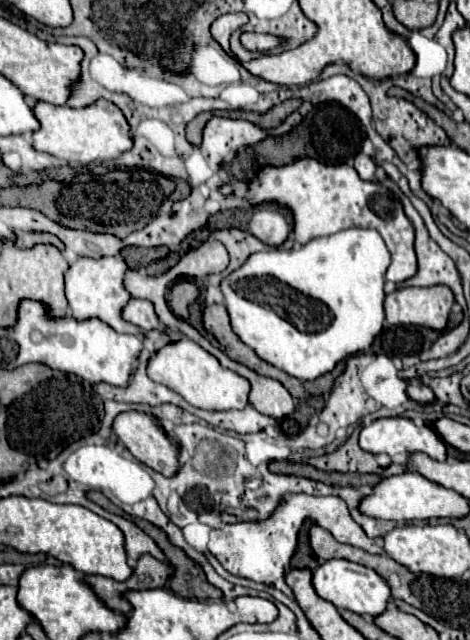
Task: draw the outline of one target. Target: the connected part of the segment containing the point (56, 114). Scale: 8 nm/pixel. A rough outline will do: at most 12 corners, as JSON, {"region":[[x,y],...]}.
{"region":[[108,100],[82,108],[36,102],[30,144],[66,162],[112,160],[132,148]]}

